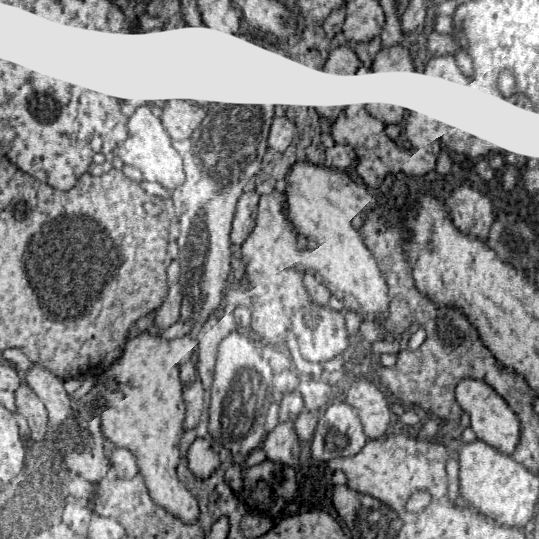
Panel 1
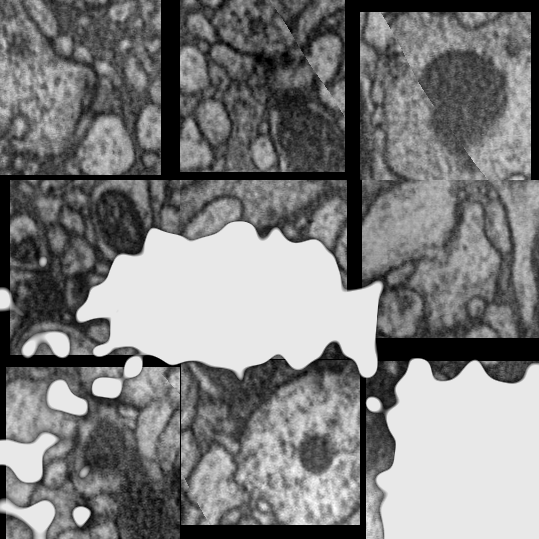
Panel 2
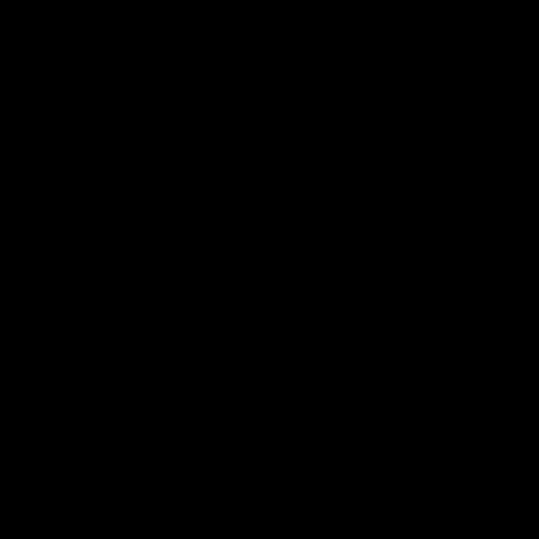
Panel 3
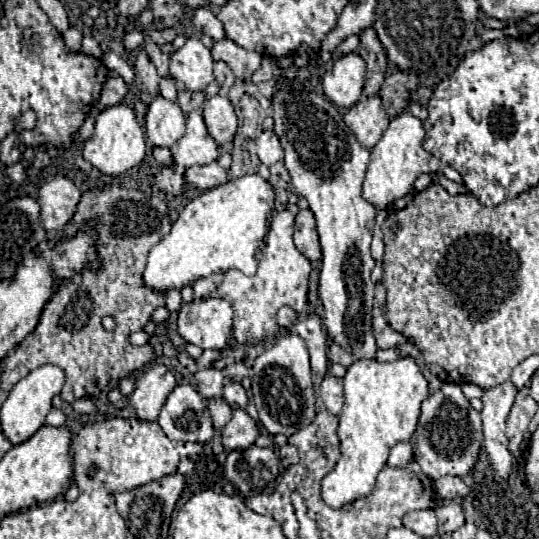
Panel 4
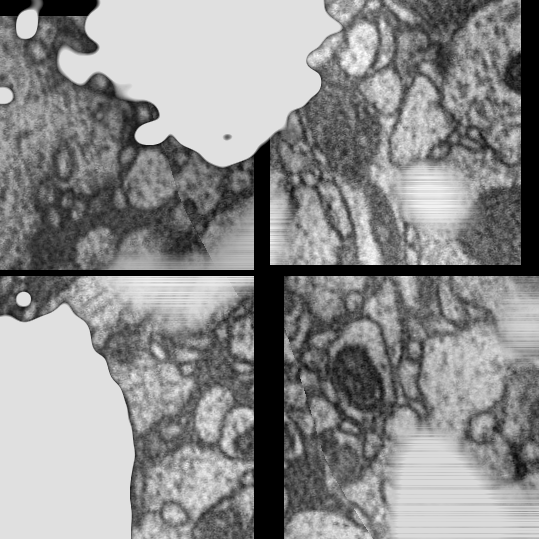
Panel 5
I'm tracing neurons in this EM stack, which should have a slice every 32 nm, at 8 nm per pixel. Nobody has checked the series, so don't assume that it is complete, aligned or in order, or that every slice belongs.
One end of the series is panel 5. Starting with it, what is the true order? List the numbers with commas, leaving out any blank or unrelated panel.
5, 1, 2, 4

